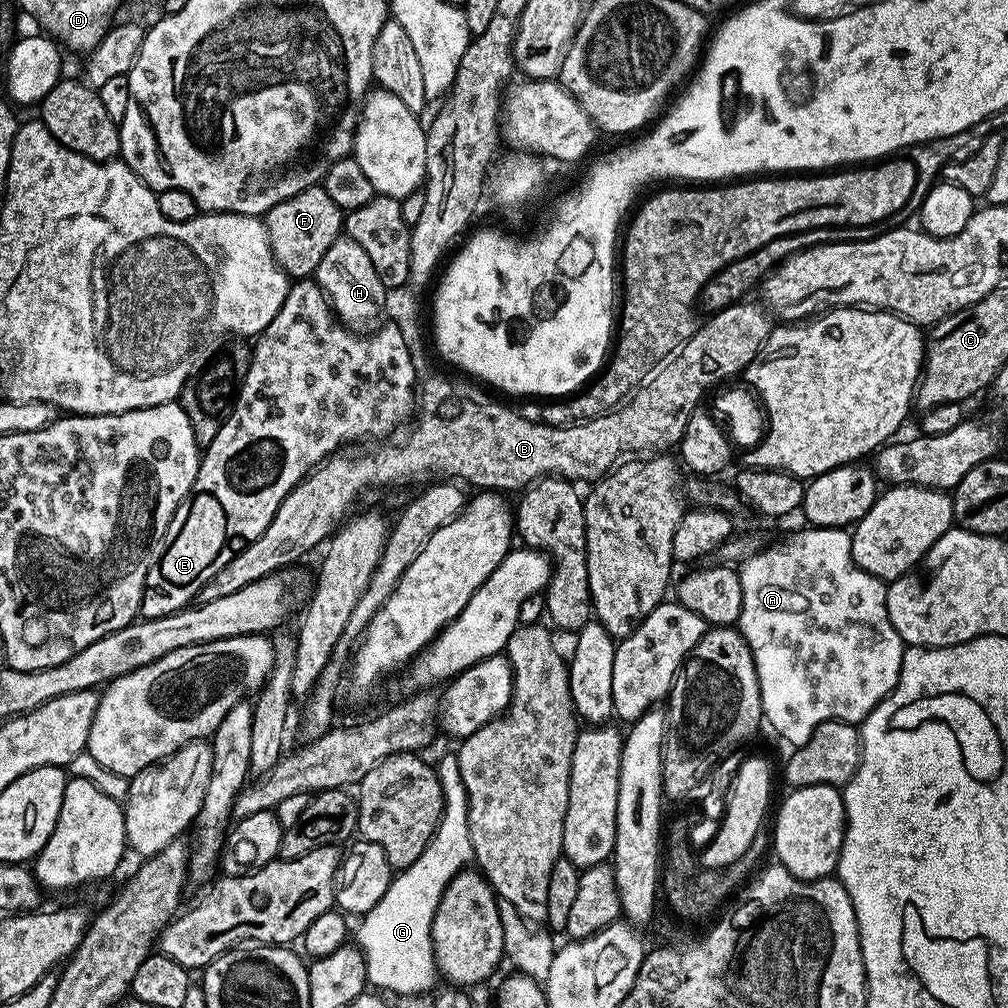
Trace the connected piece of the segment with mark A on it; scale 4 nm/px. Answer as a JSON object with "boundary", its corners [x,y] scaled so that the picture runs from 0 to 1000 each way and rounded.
{"boundary":[[[798,522],[795,528],[779,534],[767,544],[755,543],[754,547],[742,553],[733,561],[734,580],[736,581],[736,605],[732,616],[732,626],[740,633],[746,646],[746,656],[750,662],[750,672],[754,678],[754,705],[760,718],[763,718],[780,737],[793,740],[804,736],[804,728],[815,716],[834,714],[840,718],[852,719],[887,685],[893,672],[893,662],[897,652],[898,637],[887,625],[879,605],[881,585],[878,576],[863,570],[847,558],[845,534],[836,524],[811,524]]]}

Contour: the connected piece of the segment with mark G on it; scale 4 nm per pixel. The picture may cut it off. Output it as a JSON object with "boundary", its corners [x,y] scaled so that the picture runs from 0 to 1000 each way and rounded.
{"boundary":[[[454,749],[438,751],[432,763],[438,780],[440,803],[423,843],[419,843],[419,847],[415,847],[407,859],[396,862],[390,868],[383,887],[379,887],[379,891],[367,904],[360,906],[358,913],[361,914],[351,921],[351,937],[361,947],[364,975],[368,979],[370,976],[373,980],[394,984],[397,988],[413,988],[416,984],[425,983],[428,985],[434,979],[435,965],[429,941],[431,907],[442,879],[470,853],[464,814],[464,789],[458,776]]]}

